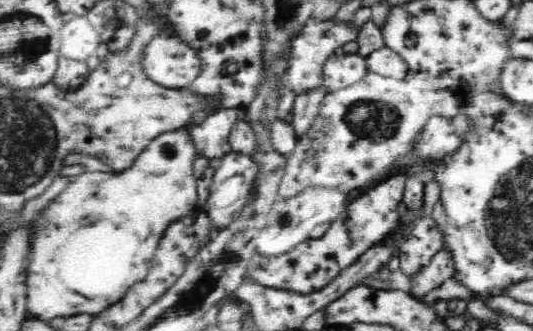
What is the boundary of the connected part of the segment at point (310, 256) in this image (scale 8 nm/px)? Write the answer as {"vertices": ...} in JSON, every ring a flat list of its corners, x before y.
{"vertices":[[397,176,362,190,358,197,348,204,343,215,330,223,326,229,313,234,283,255,254,257,248,267,248,277,265,287,287,289,299,295,313,295,333,283,343,269,359,263,361,256,372,247,388,246,397,233,402,235,397,239,397,243,391,246,401,246,401,241,405,241,405,237,411,231,410,225,403,220,402,215,405,183,405,176]]}

